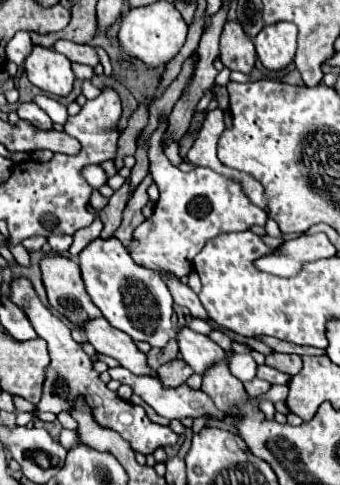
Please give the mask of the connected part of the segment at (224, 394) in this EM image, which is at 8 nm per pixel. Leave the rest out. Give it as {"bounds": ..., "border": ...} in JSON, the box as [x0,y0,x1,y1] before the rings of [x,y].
{"bounds":[201,356,247,412],"border":[[[229,356],[213,366],[209,366],[201,376],[203,376],[203,386],[201,390],[205,394],[209,394],[215,402],[215,406],[219,406],[219,410],[223,412],[231,412],[235,408],[237,402],[245,400],[247,394],[243,390],[243,384],[241,380],[237,380],[229,368],[227,368],[227,362],[229,362]]]}

